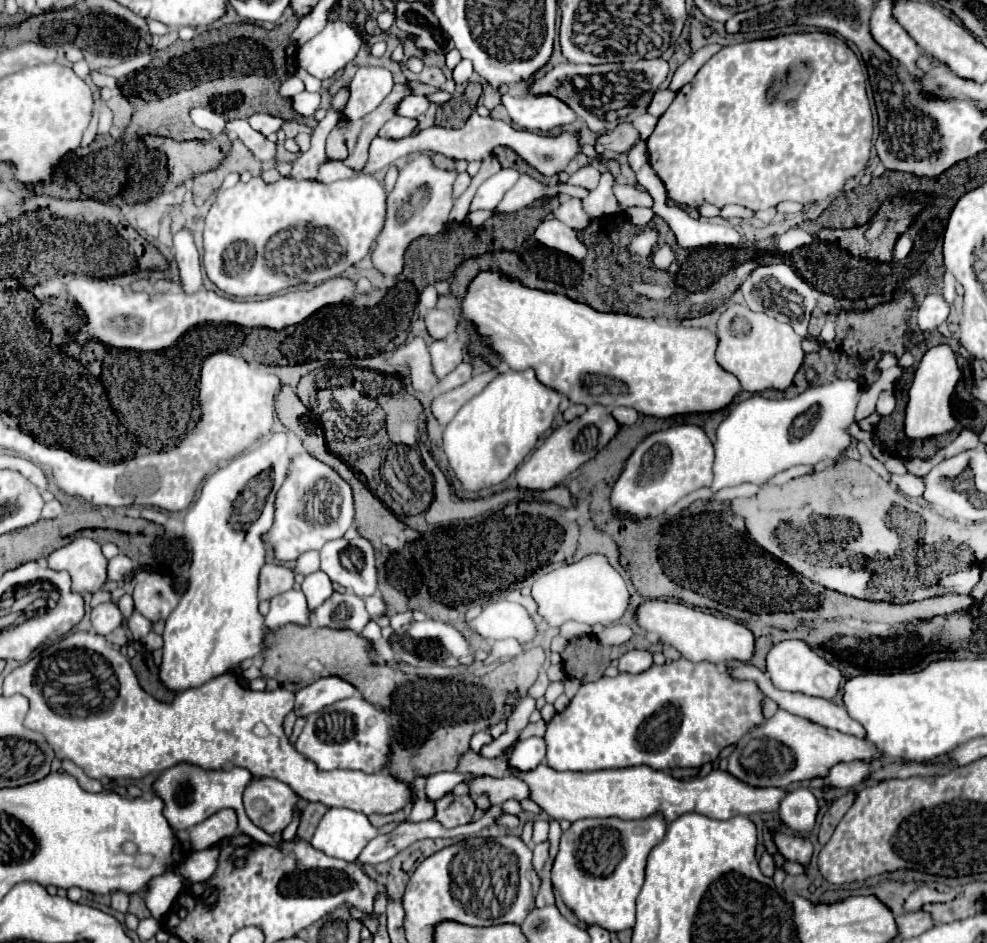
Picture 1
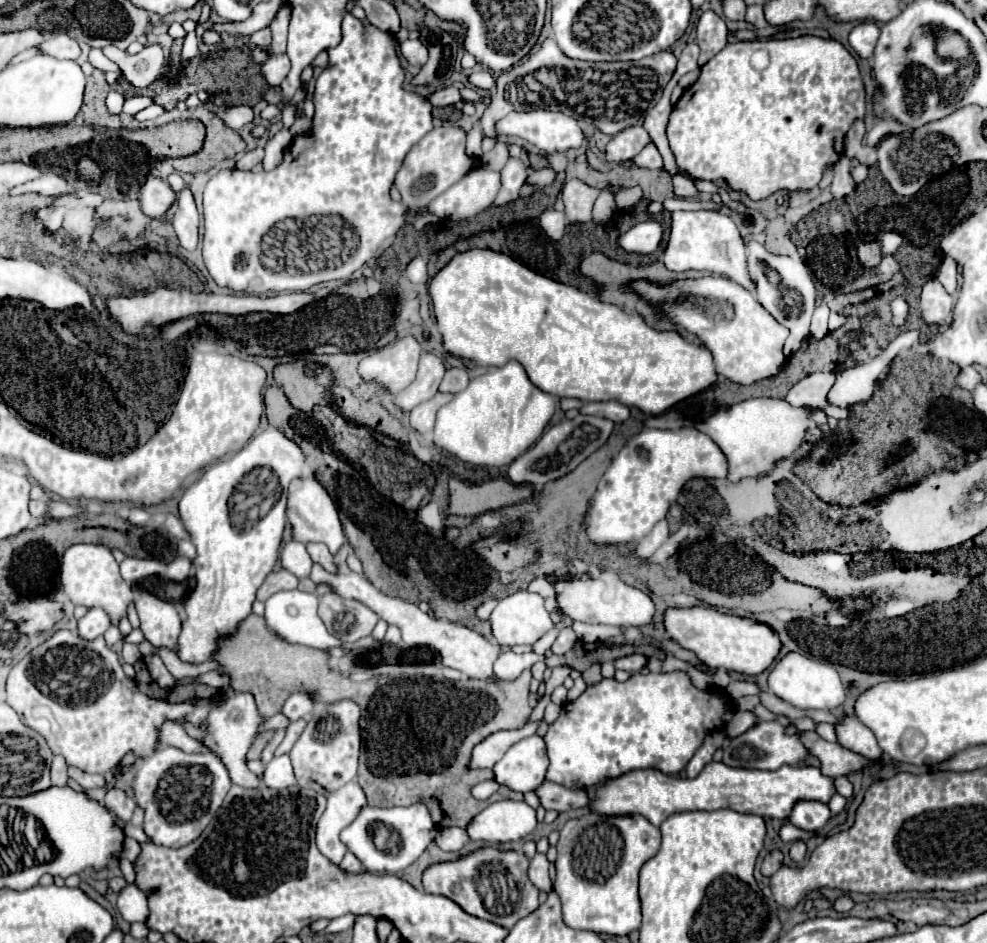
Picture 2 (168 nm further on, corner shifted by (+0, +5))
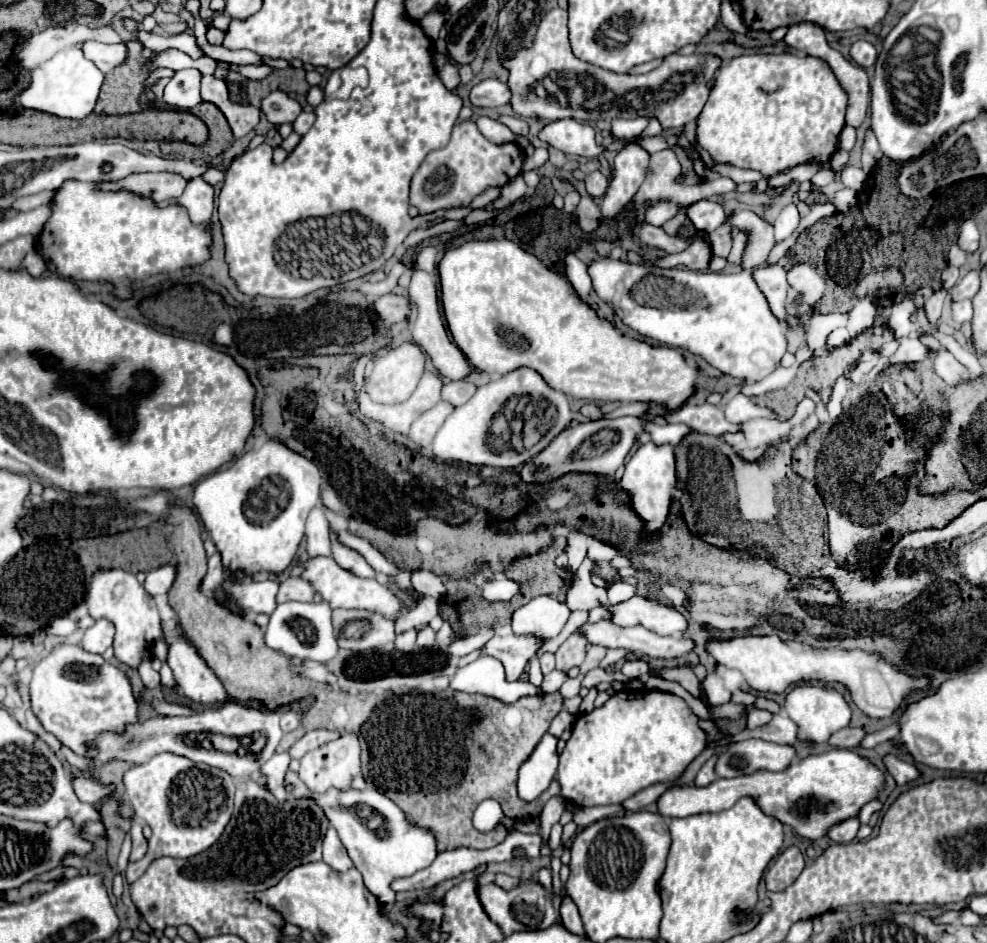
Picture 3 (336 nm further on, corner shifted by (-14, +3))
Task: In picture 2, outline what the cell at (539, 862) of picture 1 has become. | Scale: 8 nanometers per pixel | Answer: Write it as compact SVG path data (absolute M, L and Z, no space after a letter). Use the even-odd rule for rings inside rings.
M536 853L534 859L530 861L530 869L528 869L530 881L532 881L538 889L542 889L542 891L546 891L546 893L552 889L550 877L548 877L548 867L550 867L550 863L548 863L546 855L544 855L544 853Z

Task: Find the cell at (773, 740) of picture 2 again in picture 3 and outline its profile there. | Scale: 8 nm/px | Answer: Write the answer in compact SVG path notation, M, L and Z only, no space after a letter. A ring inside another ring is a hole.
M744 739L724 747L716 759L714 771L720 779L750 775L760 769L782 771L794 759L794 749L762 739Z

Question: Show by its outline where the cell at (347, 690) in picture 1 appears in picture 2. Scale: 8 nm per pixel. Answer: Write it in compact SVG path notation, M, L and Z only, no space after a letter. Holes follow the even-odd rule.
M300 691L300 693L292 693L292 695L288 697L288 701L286 701L284 707L282 707L282 713L284 713L290 721L296 721L296 719L308 715L312 709L314 709L314 697L312 697L312 693Z

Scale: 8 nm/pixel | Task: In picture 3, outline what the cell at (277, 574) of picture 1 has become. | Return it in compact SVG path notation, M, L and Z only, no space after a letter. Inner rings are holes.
M286 577L280 583L280 591L278 591L278 603L286 603L286 601L302 601L302 603L310 603L314 597L314 589L312 585L308 585L308 581L300 579L300 577Z

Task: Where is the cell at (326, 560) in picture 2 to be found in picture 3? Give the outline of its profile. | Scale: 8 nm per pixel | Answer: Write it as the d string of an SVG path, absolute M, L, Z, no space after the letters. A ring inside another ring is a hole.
M314 507L306 521L306 551L310 557L318 555L330 555L332 553L332 541L326 531L326 513L322 507Z

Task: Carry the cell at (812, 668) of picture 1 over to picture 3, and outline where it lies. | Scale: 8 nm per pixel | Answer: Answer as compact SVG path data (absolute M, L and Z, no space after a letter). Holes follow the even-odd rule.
M798 685L798 687L794 687L786 695L784 711L798 725L798 739L800 741L810 741L814 745L828 743L830 735L848 727L850 715L852 715L844 697L838 691L830 689L828 685Z

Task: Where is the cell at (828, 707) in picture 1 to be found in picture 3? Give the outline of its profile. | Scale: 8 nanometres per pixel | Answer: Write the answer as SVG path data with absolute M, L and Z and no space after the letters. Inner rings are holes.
M888 755L888 757L884 759L884 763L886 763L888 773L896 779L898 785L906 785L906 783L916 781L916 779L920 777L920 771L918 771L914 765L900 761L896 755Z

